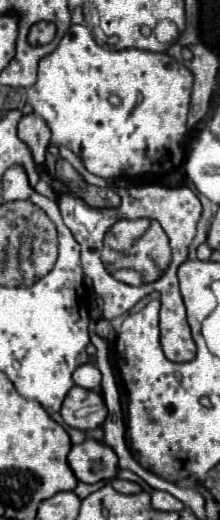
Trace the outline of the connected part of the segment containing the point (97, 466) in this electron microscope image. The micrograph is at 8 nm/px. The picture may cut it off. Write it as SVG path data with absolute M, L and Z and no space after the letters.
M85 440L77 446L71 446L67 460L79 482L95 484L99 480L115 478L117 456L103 442Z

